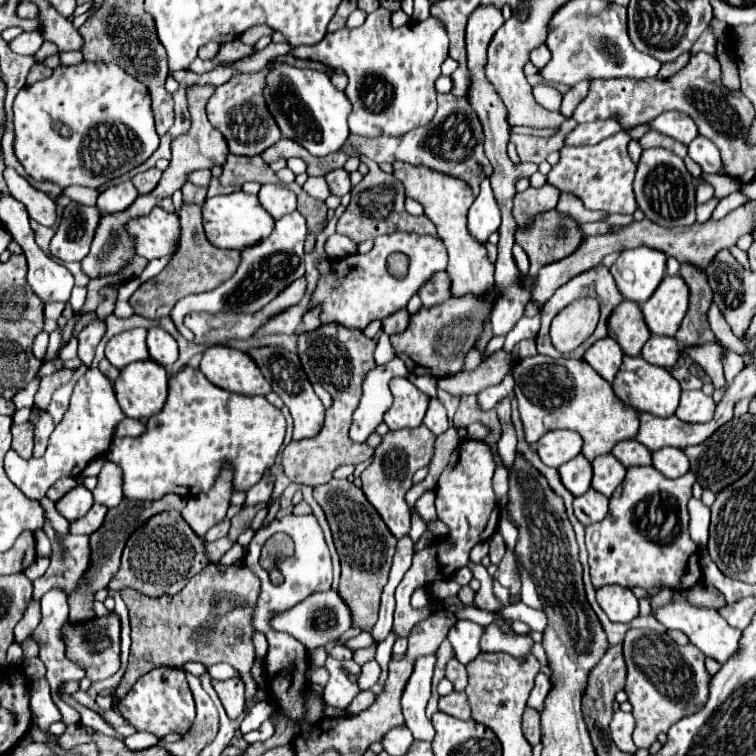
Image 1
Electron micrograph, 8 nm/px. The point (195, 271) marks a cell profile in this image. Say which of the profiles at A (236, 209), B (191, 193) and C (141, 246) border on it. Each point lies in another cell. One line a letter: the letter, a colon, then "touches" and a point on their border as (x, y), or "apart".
A: touches (207, 237)
B: touches (191, 205)
C: touches (179, 235)

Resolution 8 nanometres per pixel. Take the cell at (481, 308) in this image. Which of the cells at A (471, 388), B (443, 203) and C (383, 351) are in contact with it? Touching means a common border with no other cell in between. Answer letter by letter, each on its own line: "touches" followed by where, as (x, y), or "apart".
A: touches (451, 375)
B: touches (474, 292)
C: touches (391, 346)

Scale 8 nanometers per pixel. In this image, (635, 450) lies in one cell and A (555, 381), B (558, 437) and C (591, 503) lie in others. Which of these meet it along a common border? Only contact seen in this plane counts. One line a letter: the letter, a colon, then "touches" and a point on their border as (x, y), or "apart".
A: touches (618, 442)
B: apart
C: apart

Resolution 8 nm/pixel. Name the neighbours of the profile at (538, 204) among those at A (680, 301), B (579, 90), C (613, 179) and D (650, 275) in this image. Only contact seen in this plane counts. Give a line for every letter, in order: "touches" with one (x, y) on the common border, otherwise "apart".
A: apart
B: apart
C: touches (554, 186)
D: apart

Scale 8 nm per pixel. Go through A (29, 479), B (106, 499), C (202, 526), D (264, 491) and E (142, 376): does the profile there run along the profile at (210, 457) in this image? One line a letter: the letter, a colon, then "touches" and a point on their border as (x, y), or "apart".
A: touches (110, 444)
B: touches (122, 474)
C: touches (215, 479)
D: touches (255, 483)
E: touches (165, 401)

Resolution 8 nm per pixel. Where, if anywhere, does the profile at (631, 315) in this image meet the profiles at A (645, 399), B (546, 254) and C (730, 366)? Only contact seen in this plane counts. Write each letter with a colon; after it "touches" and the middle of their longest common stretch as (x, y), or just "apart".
A: touches (632, 355)
B: apart
C: apart

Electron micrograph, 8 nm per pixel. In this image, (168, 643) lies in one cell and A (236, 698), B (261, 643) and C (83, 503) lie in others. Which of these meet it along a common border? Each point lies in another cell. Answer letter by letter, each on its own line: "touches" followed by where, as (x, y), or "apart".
A: touches (244, 688)
B: touches (253, 644)
C: apart

